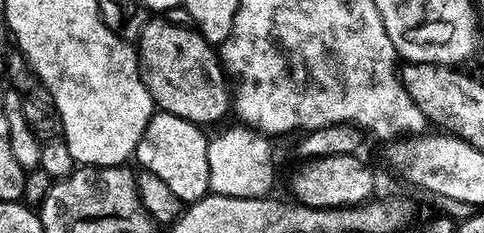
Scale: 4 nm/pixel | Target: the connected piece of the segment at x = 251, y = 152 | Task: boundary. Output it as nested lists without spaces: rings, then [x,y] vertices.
[[[244,124],[232,126],[208,141],[210,188],[213,195],[250,198],[269,195],[274,182],[274,152],[267,135]]]

